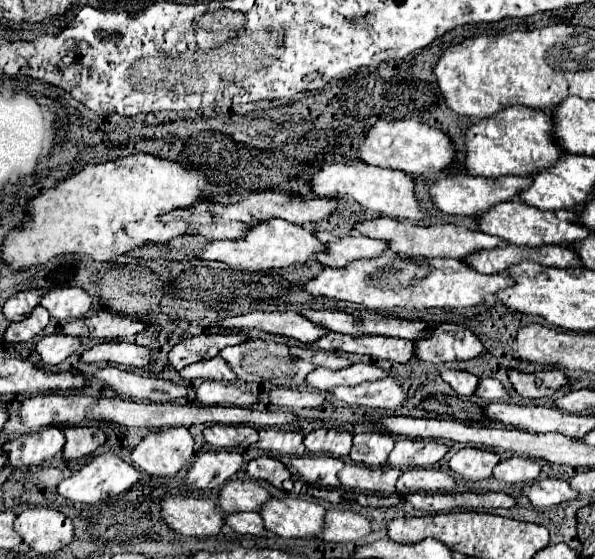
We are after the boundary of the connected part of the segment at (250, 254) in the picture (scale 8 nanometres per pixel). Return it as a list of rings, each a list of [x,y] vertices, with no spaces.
[[[271,219],[251,227],[243,239],[233,241],[215,241],[195,253],[203,261],[221,261],[237,271],[269,271],[281,269],[295,263],[305,263],[315,251],[321,251],[323,243],[313,235],[313,229],[303,229],[299,225],[283,223],[281,219]]]

